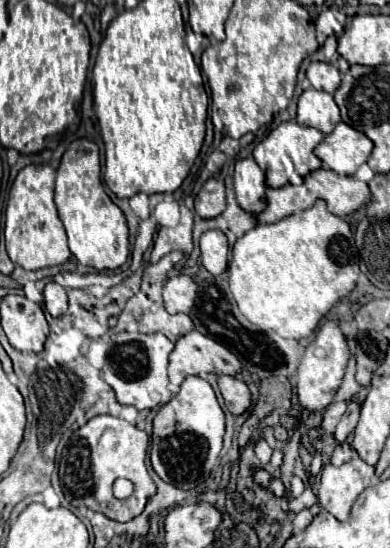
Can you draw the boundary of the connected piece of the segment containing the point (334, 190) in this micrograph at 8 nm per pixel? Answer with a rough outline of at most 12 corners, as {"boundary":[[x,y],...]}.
{"boundary":[[319,169],[303,184],[267,190],[259,224],[326,201],[331,214],[369,202],[369,186]]}

